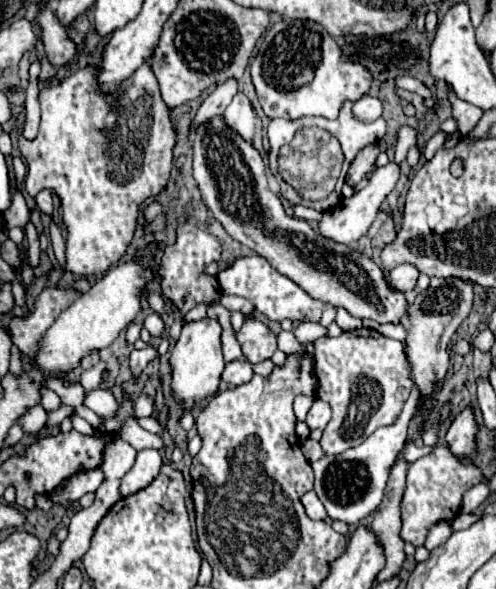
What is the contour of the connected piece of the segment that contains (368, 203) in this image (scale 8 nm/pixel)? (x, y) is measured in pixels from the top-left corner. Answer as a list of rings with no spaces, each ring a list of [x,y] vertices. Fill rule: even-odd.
[[[389,162],[387,166],[383,168],[377,168],[373,178],[369,180],[369,184],[359,190],[355,196],[351,198],[343,198],[341,206],[337,206],[333,212],[325,212],[323,218],[319,220],[319,234],[321,236],[327,236],[329,240],[335,240],[339,244],[351,244],[351,242],[357,242],[363,234],[367,234],[369,226],[373,224],[377,212],[379,212],[379,206],[381,202],[389,196],[389,192],[395,188],[397,184],[397,178],[399,178],[399,166],[395,162]]]

